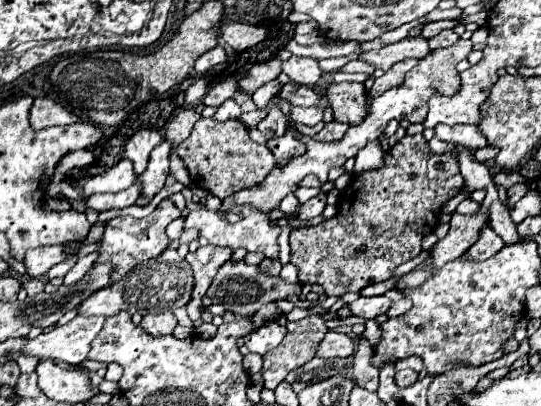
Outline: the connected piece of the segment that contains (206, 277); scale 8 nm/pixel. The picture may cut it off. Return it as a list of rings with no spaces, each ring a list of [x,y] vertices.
[[[205,246],[205,248],[197,248],[195,252],[187,254],[187,262],[193,268],[193,292],[191,292],[191,300],[187,302],[185,310],[189,314],[189,318],[195,322],[201,318],[203,312],[203,296],[217,272],[217,268],[221,268],[221,264],[229,262],[231,258],[231,250],[229,248],[219,248],[219,246]]]

